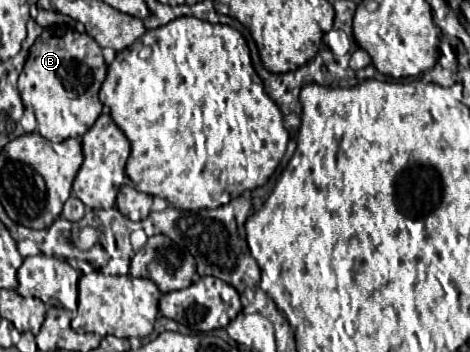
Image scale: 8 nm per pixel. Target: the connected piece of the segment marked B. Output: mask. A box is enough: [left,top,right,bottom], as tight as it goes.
[19,27,107,143]

